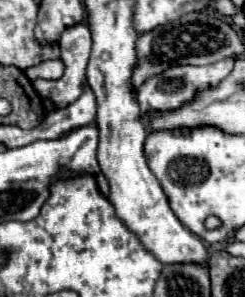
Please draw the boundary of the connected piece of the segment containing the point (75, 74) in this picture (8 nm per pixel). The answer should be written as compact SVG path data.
M77 24L67 28L61 34L59 48L61 48L61 60L65 64L63 78L57 82L51 82L51 80L33 82L33 88L37 90L37 94L53 100L55 108L63 108L71 104L73 100L79 98L83 90L85 70L87 70L89 52L91 52L91 30L87 28L87 24Z

